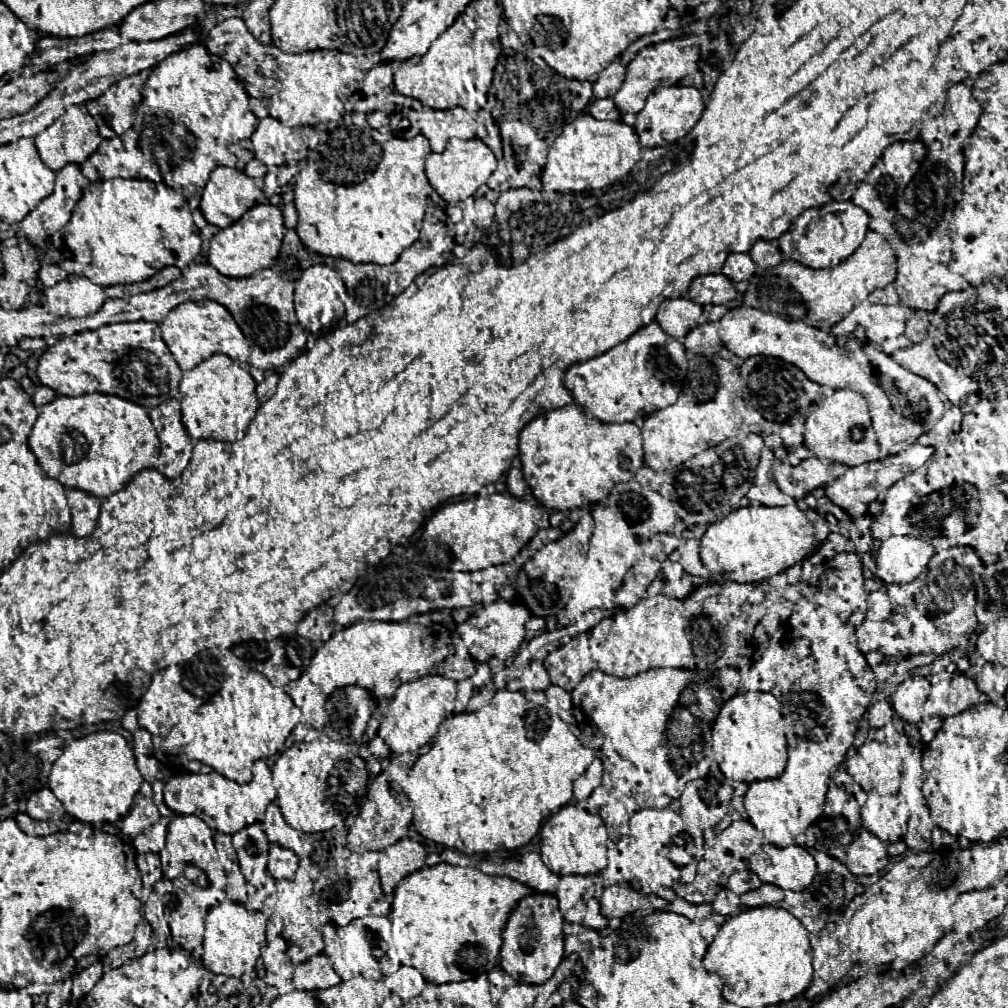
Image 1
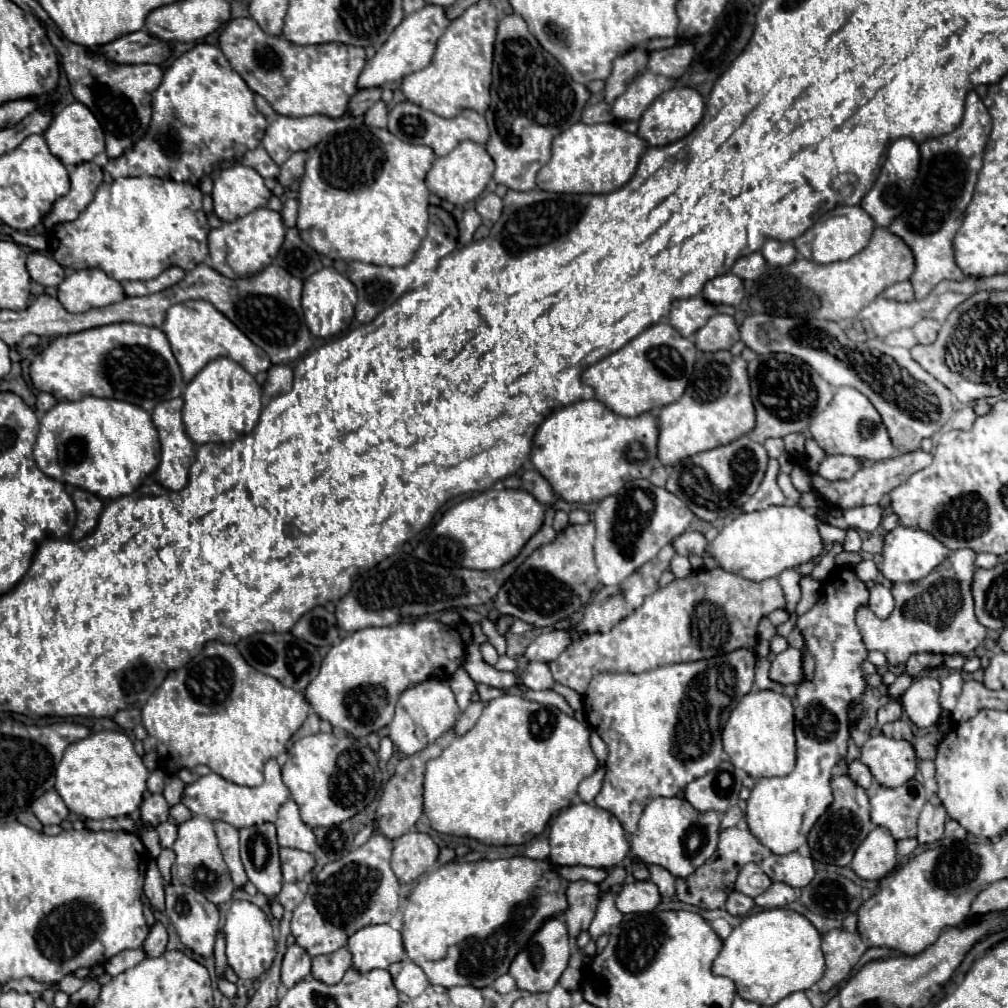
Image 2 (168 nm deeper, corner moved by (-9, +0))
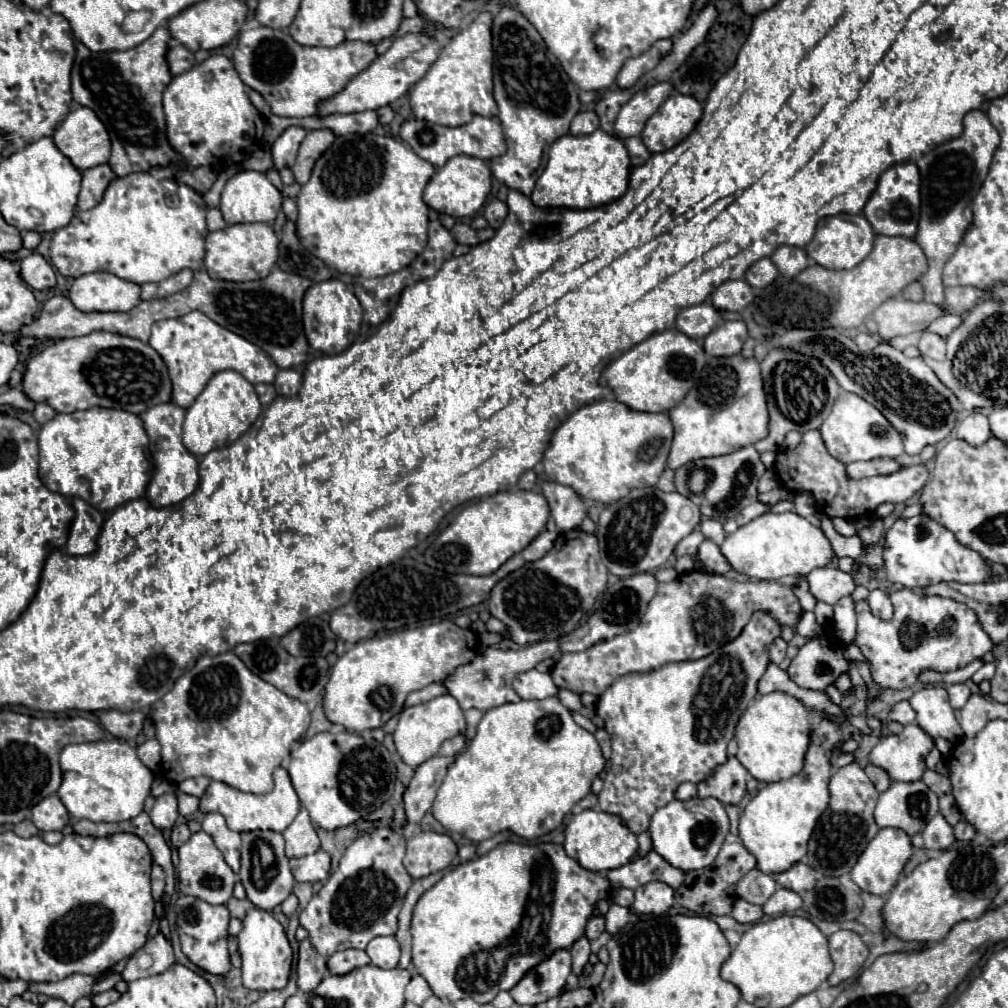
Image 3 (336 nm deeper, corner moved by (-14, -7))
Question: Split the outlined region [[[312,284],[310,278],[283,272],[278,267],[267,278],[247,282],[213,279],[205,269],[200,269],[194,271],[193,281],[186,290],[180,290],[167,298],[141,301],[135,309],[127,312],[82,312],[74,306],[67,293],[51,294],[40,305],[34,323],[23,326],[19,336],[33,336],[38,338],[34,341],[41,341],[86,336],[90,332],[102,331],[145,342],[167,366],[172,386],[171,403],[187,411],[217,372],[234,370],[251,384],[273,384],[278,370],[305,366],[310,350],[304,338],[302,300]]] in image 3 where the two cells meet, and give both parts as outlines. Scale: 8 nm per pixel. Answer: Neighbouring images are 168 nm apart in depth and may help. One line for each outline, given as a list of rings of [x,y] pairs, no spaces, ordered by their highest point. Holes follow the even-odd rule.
[[[276,267],[267,278],[247,282],[231,282],[213,279],[205,269],[194,271],[194,278],[186,290],[172,296],[150,301],[141,301],[135,309],[127,312],[82,312],[74,306],[67,293],[51,294],[40,305],[34,323],[23,326],[19,336],[33,336],[34,341],[86,336],[90,332],[102,331],[119,336],[136,338],[148,342],[152,324],[160,320],[177,318],[197,310],[213,322],[231,330],[249,342],[266,350],[280,369],[303,367],[307,362],[309,347],[304,338],[302,300],[305,291],[313,284],[310,278],[283,272]]]
[[[197,310],[177,318],[154,322],[146,344],[159,354],[167,366],[172,386],[171,403],[186,411],[217,372],[234,370],[251,384],[257,385],[273,384],[280,370],[266,350],[219,326]]]

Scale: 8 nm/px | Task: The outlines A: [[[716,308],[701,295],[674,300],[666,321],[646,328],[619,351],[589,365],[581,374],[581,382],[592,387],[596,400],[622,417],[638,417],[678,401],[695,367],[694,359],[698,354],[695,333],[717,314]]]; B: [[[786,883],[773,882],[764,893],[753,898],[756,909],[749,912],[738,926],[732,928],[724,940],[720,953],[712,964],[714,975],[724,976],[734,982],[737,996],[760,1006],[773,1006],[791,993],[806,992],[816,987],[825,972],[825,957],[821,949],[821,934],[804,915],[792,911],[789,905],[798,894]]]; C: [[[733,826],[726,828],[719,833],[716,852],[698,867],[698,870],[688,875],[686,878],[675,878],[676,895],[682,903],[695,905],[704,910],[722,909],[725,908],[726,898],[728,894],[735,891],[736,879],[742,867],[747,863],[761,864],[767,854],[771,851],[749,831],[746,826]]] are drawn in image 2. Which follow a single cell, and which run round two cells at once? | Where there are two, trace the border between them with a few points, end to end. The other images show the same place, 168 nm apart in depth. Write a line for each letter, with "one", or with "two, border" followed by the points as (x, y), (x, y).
A: two, border (665, 321), (681, 334), (693, 339)
B: two, border (788, 907), (772, 907), (756, 909)
C: one

